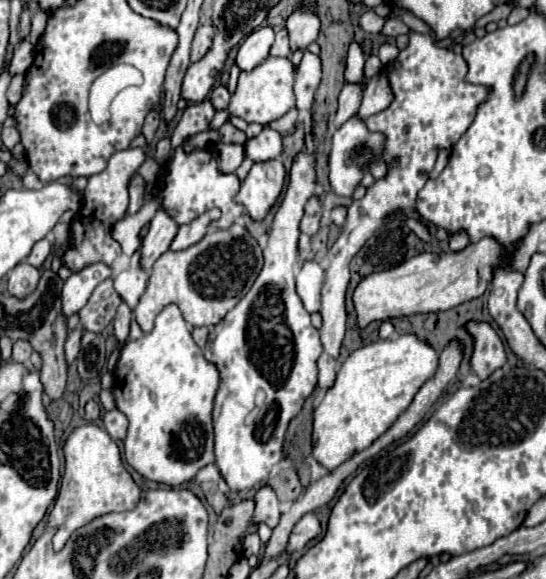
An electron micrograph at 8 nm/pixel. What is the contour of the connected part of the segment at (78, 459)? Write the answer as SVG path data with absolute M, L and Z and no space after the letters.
M95 424L75 428L65 442L65 474L53 512L49 516L49 528L57 528L53 536L53 548L61 550L67 538L79 526L85 526L101 514L133 510L139 498L141 490L133 482L131 474L125 470L119 448L111 440L111 436Z

